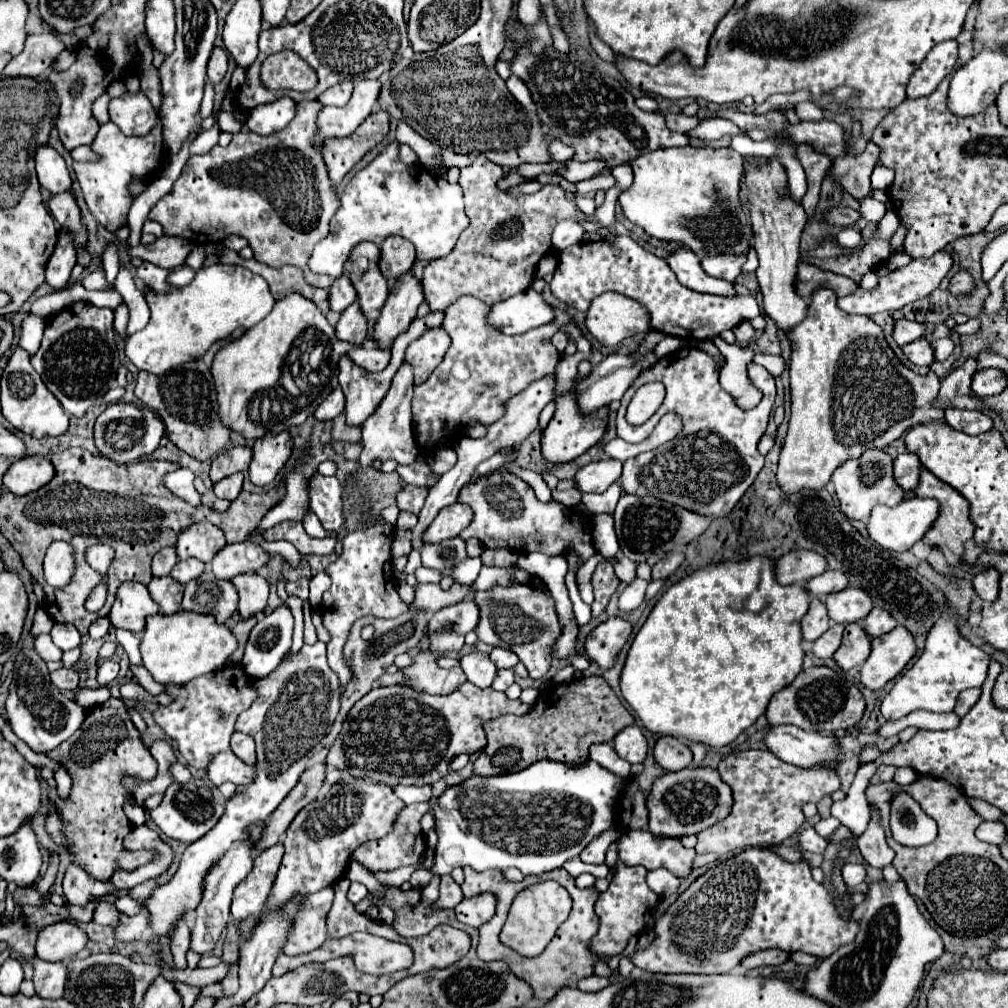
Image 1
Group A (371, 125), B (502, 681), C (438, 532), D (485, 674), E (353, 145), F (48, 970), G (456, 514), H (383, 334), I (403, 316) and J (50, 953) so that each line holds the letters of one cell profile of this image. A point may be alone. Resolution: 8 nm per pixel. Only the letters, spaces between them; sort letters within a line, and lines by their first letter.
A E
B
C G
D
F
H I
J

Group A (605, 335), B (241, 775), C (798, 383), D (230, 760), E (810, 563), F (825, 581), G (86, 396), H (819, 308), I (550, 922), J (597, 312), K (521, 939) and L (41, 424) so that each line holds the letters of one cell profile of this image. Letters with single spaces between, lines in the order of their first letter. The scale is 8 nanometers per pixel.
A J
B D
C H
E
F
G
I K
L

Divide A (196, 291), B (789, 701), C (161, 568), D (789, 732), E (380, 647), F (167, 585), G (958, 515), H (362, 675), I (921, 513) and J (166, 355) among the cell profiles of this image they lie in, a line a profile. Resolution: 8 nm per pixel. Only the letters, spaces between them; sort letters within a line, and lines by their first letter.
A J
B
C
D
E H
F
G
I

